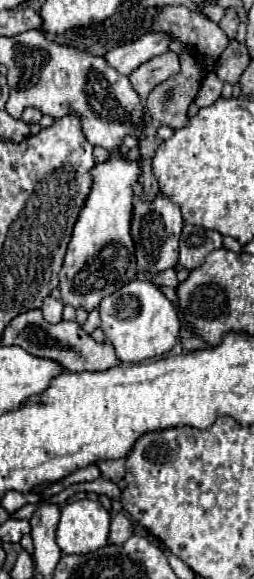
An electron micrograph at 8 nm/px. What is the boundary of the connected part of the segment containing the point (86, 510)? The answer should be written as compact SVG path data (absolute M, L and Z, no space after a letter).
M74 500L60 508L56 544L64 554L88 554L108 542L110 514L94 500Z

